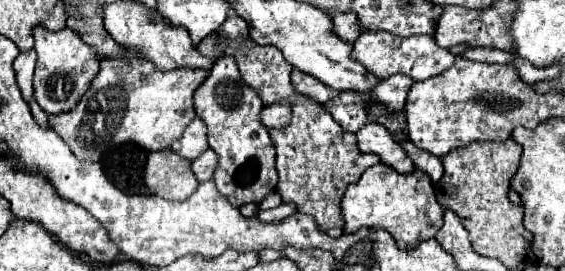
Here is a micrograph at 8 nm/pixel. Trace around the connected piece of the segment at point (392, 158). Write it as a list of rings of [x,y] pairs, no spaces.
[[[369,122],[359,132],[355,132],[355,136],[357,136],[359,152],[377,154],[383,164],[391,166],[399,174],[415,172],[413,160],[407,156],[403,146],[399,146],[399,142],[395,142],[393,134],[385,126],[381,126],[377,122]]]

